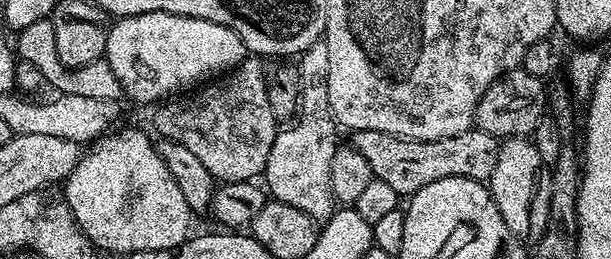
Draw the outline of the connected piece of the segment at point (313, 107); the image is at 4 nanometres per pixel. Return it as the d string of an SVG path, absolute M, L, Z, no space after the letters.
M326 41L314 42L308 50L303 51L297 62L297 81L299 112L294 121L284 125L276 133L273 148L269 148L265 186L274 201L293 204L293 208L301 208L301 212L305 212L305 216L309 216L316 224L323 224L337 209L337 201L333 189L330 188L330 161L337 147L335 141L337 123L329 108L329 52Z

